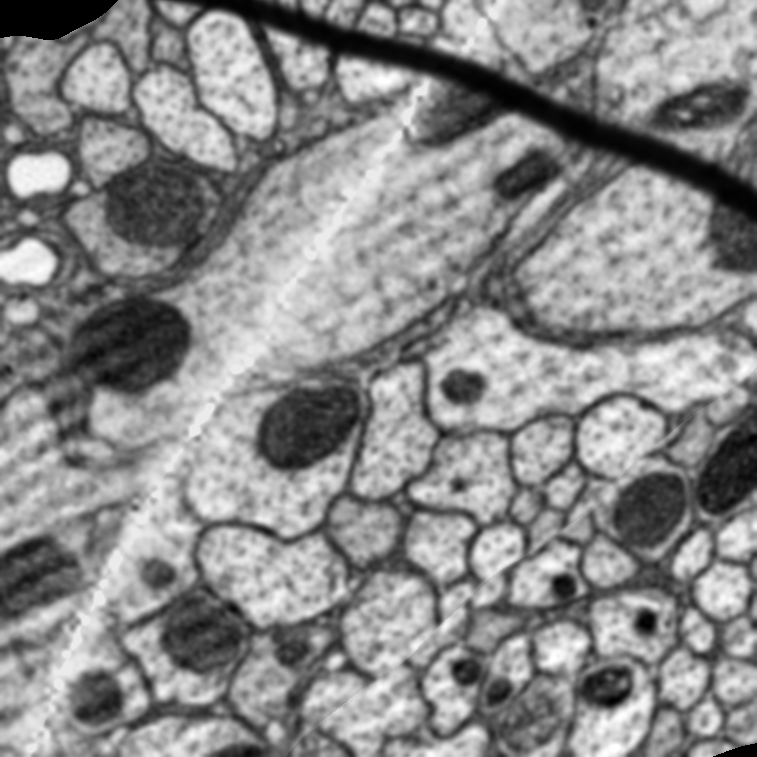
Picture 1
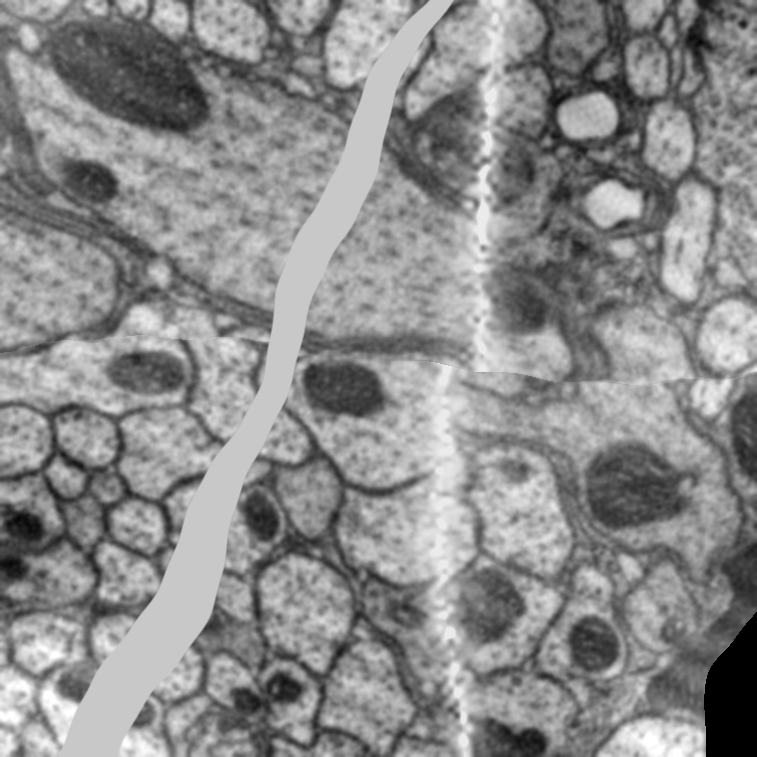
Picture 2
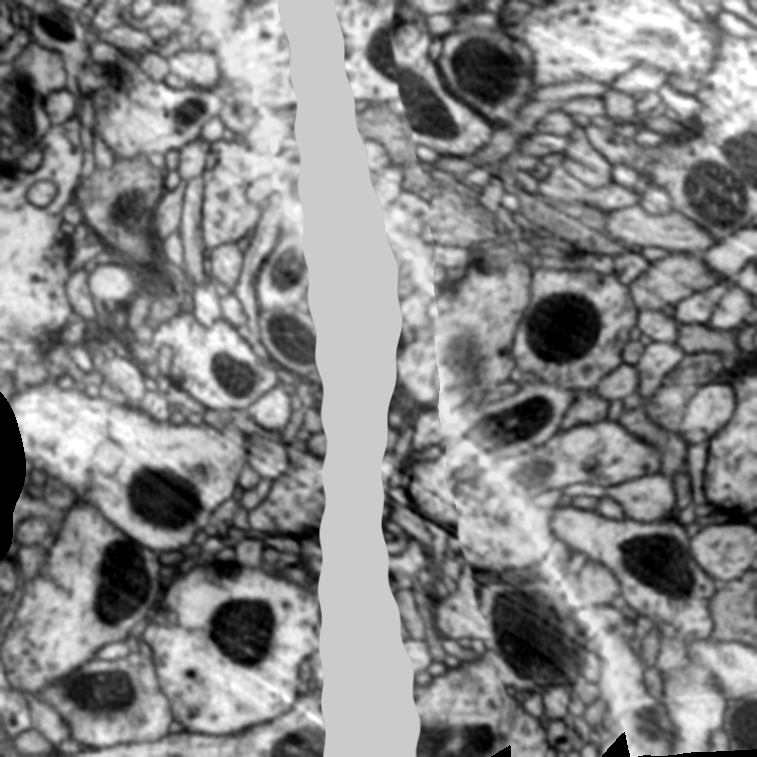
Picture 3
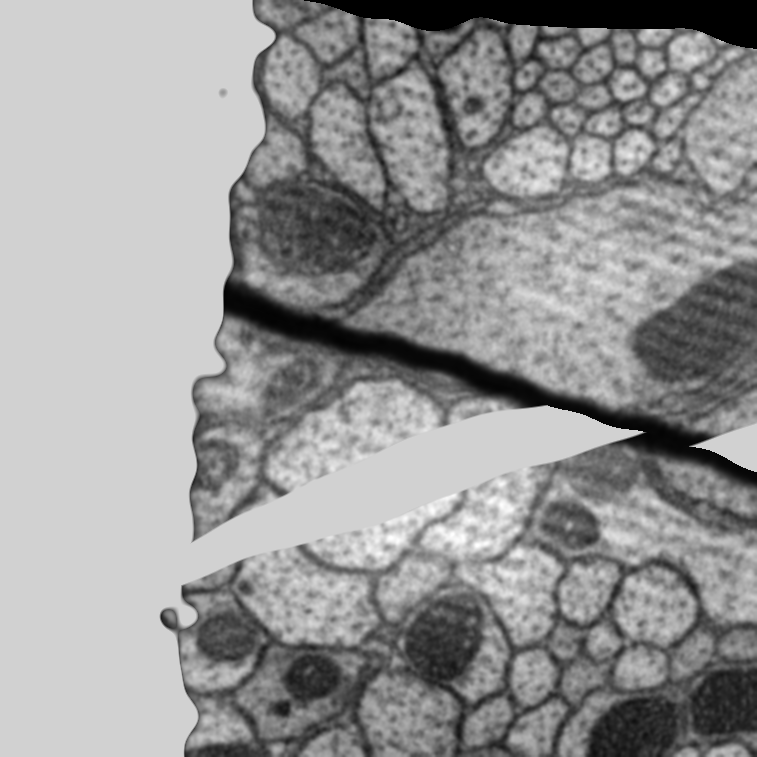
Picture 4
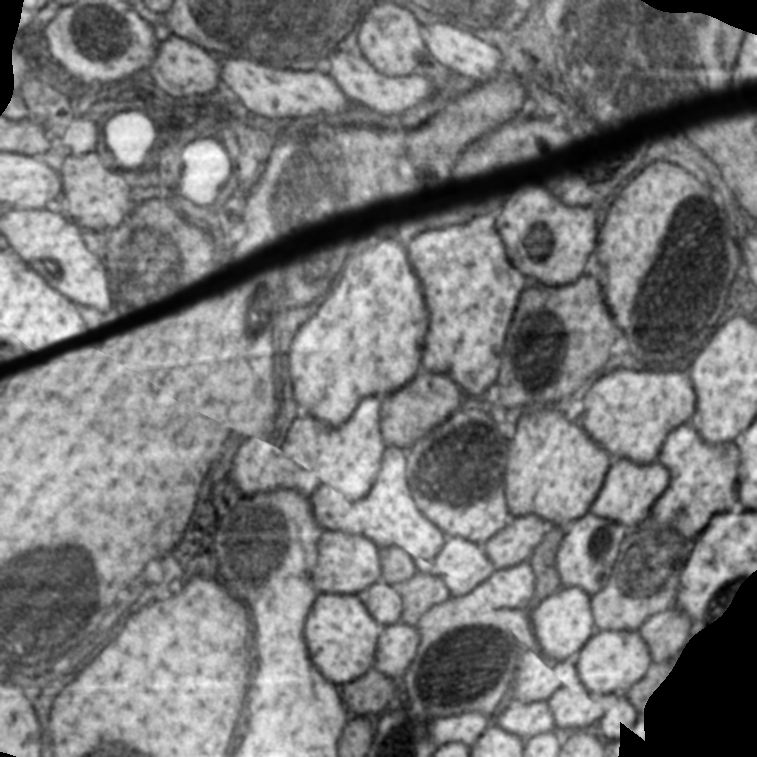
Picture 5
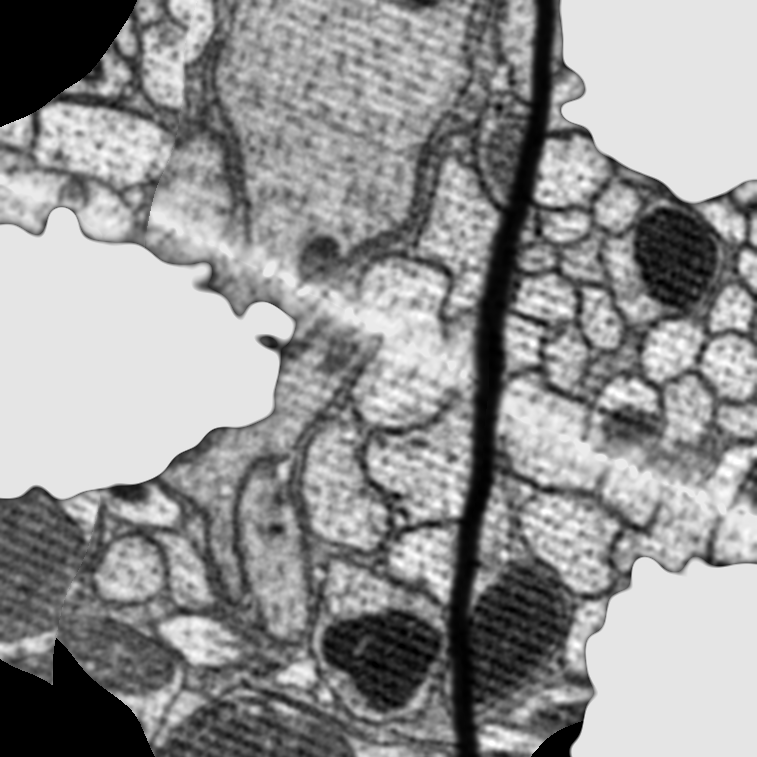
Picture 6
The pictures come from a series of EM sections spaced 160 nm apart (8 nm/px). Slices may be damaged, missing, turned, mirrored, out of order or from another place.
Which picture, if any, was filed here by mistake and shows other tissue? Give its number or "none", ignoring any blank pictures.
3

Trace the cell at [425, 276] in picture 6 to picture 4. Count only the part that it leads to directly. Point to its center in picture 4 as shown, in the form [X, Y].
[345, 459]

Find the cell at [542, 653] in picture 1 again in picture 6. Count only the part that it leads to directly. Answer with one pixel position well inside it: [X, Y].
[671, 348]

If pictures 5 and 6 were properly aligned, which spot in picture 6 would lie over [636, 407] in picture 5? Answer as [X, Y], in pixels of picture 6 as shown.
[558, 559]

